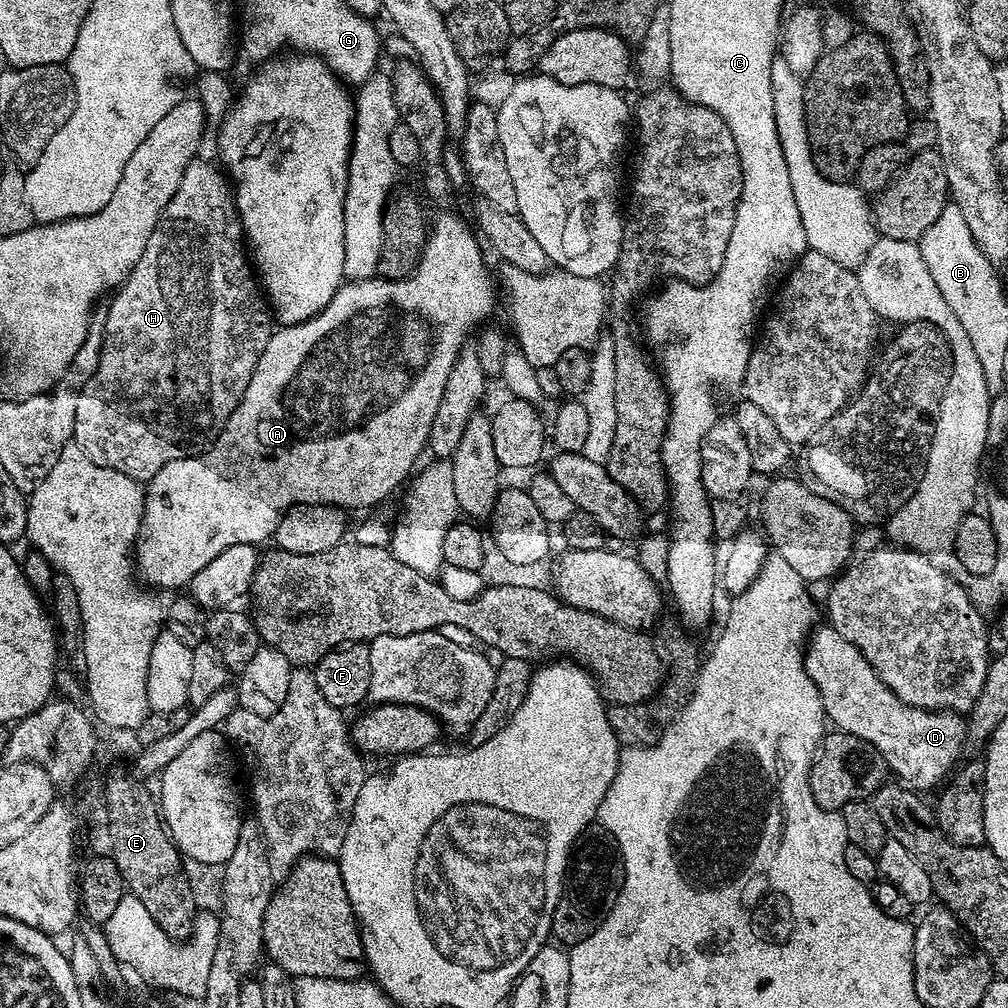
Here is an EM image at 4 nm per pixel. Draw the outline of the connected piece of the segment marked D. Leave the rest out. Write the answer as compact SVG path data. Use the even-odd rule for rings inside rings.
M831 626L823 627L817 627L806 641L804 669L806 674L810 674L822 698L825 717L831 723L833 720L839 731L849 732L873 744L884 755L889 769L895 775L897 772L901 776L897 777L907 787L913 790L934 787L944 775L947 777L953 771L954 765L961 759L960 747L966 744L965 717L959 712L934 712L930 708L915 708L902 702L884 685L882 678L878 678L874 666L870 666L870 662L853 644L846 642L846 638L839 636Z

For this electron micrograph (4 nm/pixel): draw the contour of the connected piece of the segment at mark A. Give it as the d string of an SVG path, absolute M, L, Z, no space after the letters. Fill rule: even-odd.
M452 212L442 213L433 224L431 221L424 253L416 264L416 271L411 272L409 276L402 280L373 278L345 282L317 316L294 326L277 327L273 331L270 342L266 342L266 350L262 350L262 358L258 358L258 366L250 378L250 386L246 386L246 394L220 431L218 442L195 456L168 460L166 466L162 466L158 474L154 474L151 480L147 481L144 517L140 523L140 537L134 549L134 564L139 575L143 579L145 576L153 589L191 585L194 574L198 574L198 570L202 570L206 562L214 562L214 558L218 558L218 554L226 550L229 544L260 546L263 545L263 540L271 541L276 535L276 527L282 514L286 514L286 510L290 510L294 504L329 504L345 510L372 508L375 504L382 503L400 483L403 485L413 475L420 451L428 448L428 435L434 422L434 414L438 414L438 402L442 402L442 394L448 386L448 377L453 375L461 359L462 349L465 347L463 344L469 339L472 327L480 323L483 325L483 320L496 308L496 288L492 285L492 276L488 273L487 262L484 261L485 249L477 233L469 228L464 225L462 217L455 216ZM396 300L432 300L432 308L448 308L448 316L460 316L460 332L456 332L456 336L448 336L448 352L444 352L444 344L440 344L440 348L436 348L436 344L428 344L428 332L424 332L424 324L420 324L416 316L404 316L404 312L396 308Z

